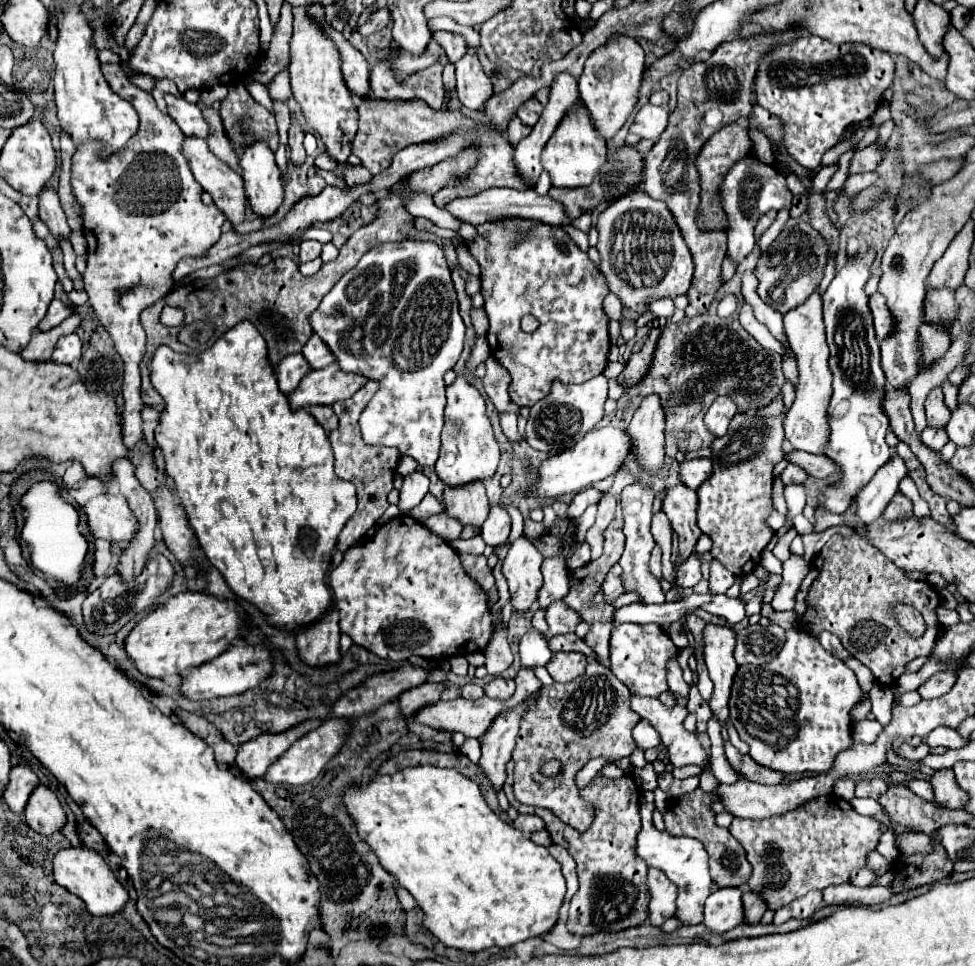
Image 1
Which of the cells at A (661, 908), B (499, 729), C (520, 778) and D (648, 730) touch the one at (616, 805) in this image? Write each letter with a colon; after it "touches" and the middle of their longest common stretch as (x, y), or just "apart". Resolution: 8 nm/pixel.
A: touches (648, 894)
B: touches (506, 772)
C: touches (549, 808)
D: apart

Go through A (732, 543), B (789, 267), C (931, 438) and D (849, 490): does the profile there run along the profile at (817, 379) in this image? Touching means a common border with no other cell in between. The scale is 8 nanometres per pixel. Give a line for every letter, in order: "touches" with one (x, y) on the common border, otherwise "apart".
A: touches (783, 424)
B: touches (802, 303)
C: apart
D: touches (830, 372)

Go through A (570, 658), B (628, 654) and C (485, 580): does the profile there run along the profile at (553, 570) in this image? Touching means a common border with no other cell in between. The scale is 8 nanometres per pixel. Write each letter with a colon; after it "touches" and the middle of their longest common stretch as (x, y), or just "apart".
A: apart
B: apart
C: apart

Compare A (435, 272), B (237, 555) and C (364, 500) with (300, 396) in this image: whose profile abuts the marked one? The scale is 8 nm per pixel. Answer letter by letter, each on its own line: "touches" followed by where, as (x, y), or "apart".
A: touches (350, 371)
B: touches (291, 406)
C: touches (353, 394)

